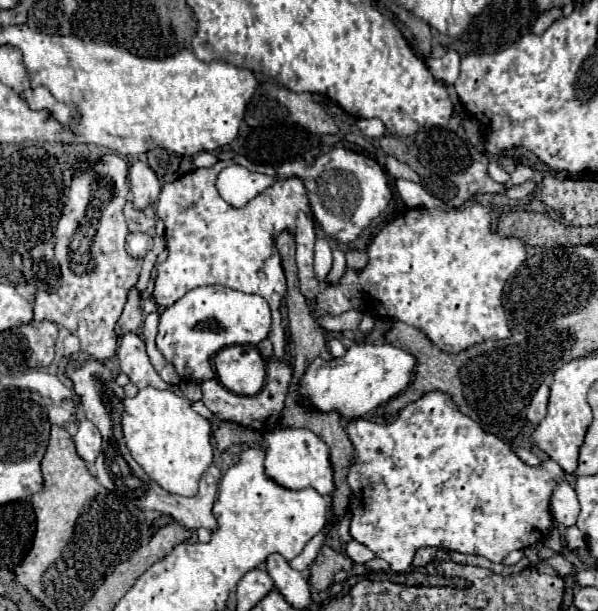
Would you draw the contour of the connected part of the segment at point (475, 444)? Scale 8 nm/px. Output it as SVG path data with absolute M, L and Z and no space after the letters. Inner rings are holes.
M441 391L427 393L409 403L391 425L379 425L357 417L351 419L345 429L355 449L355 459L347 475L353 491L349 503L353 513L351 537L385 559L393 571L407 571L419 547L441 547L483 555L493 563L501 563L511 551L541 541L551 527L549 499L555 487L553 479L563 479L563 469L551 459L541 467L525 465L505 441L485 433Z

